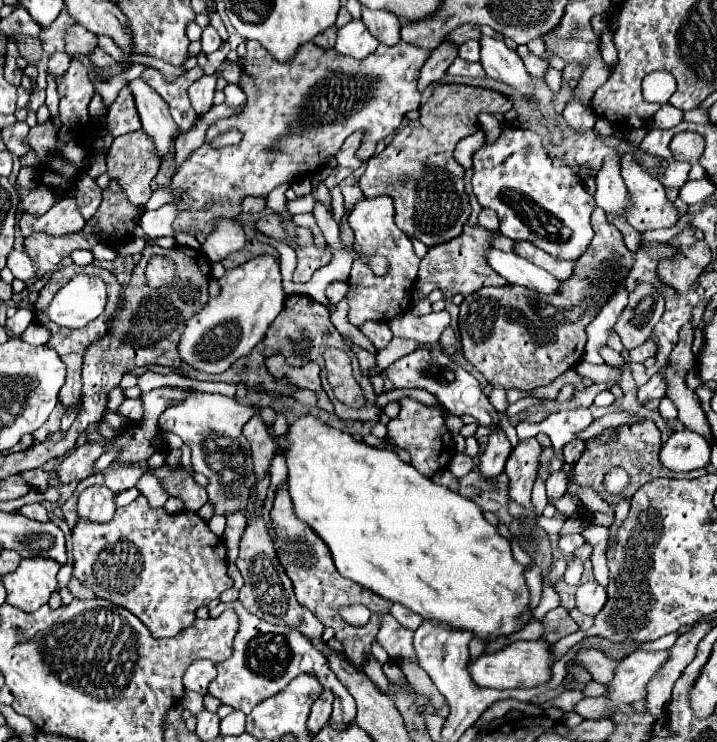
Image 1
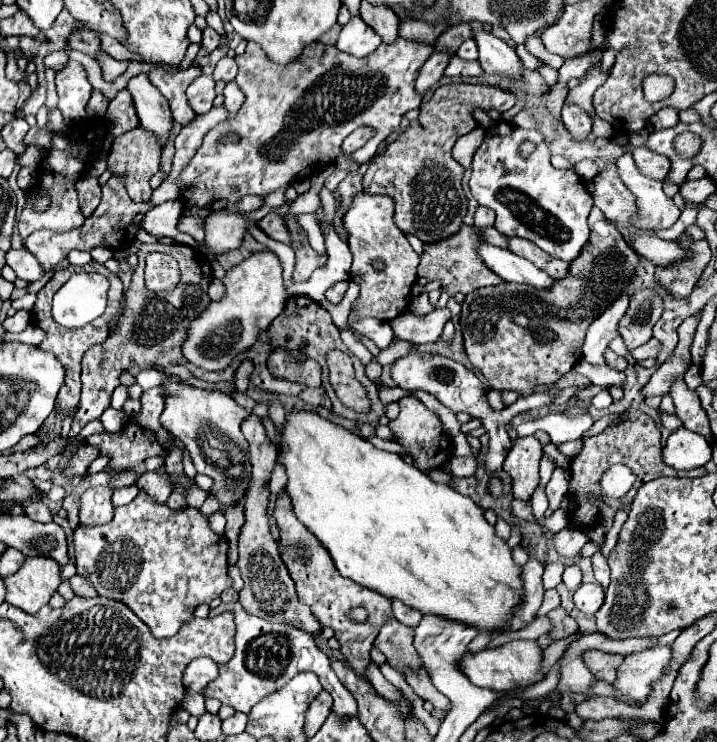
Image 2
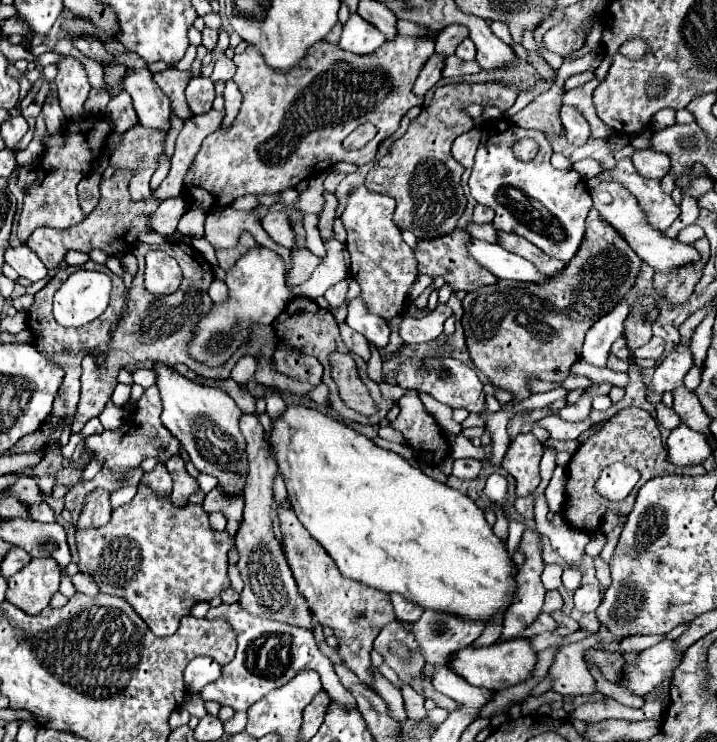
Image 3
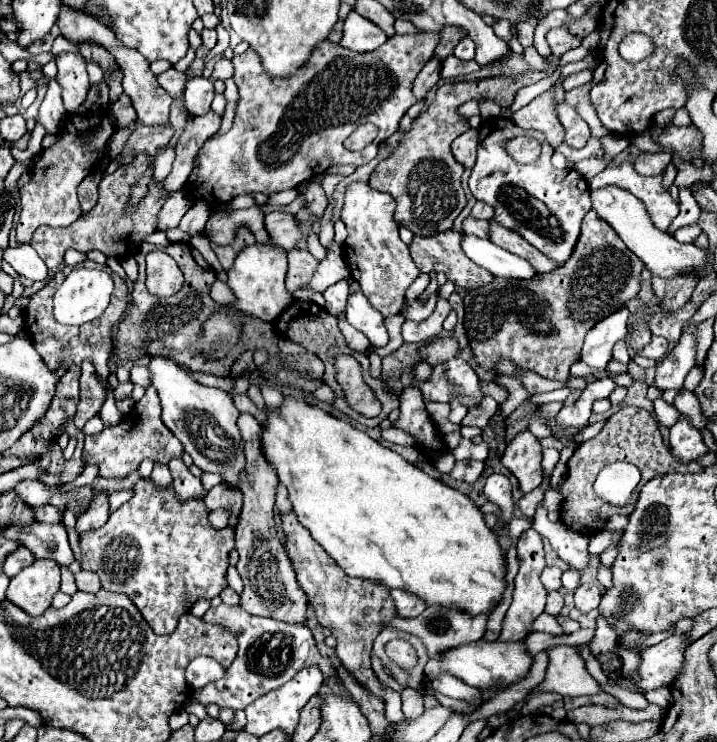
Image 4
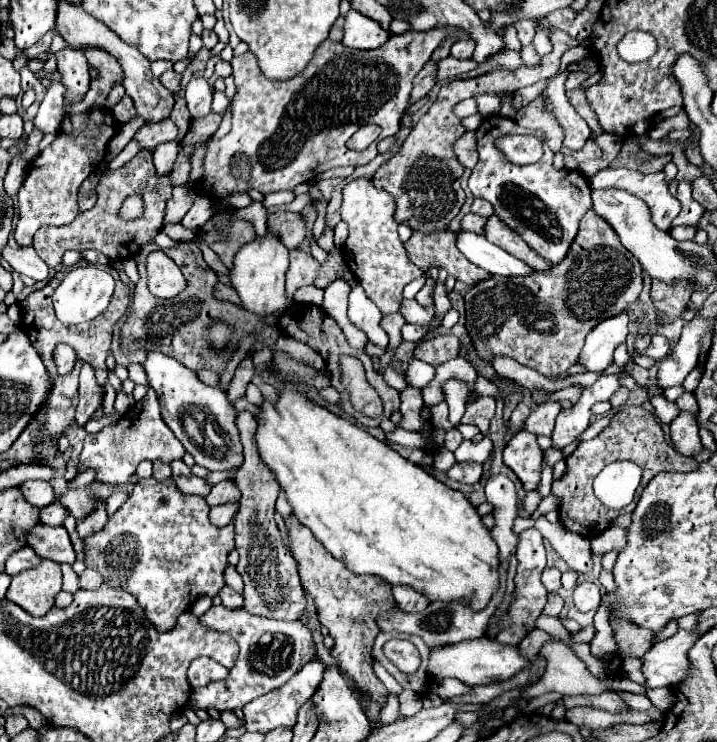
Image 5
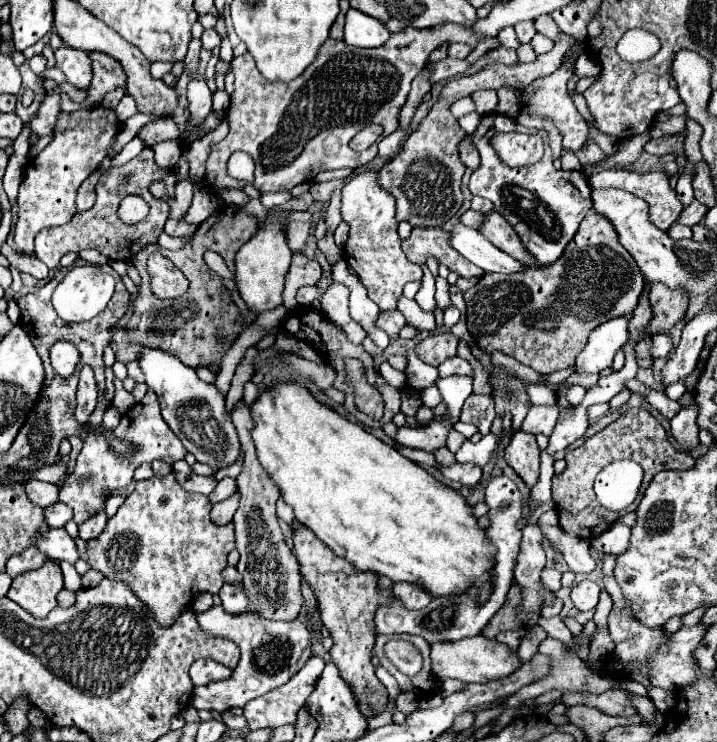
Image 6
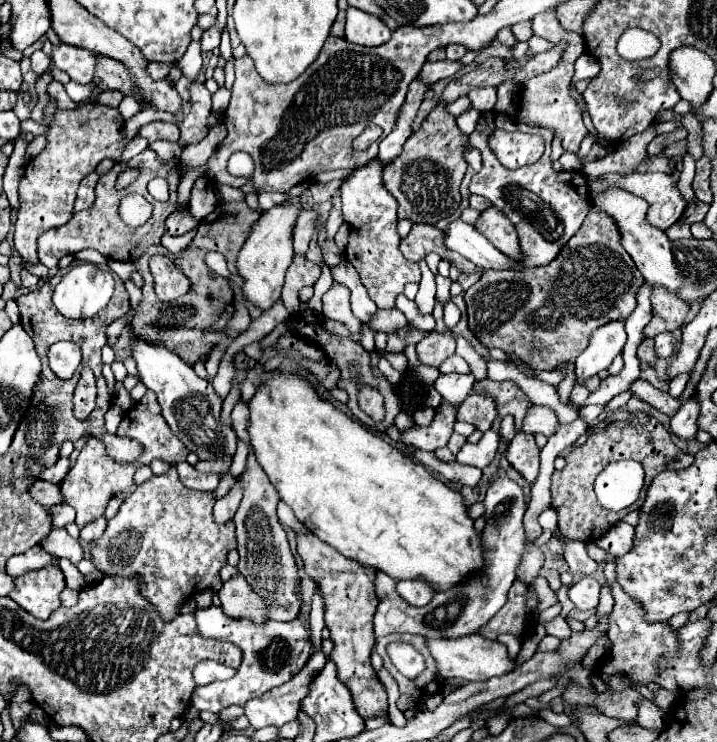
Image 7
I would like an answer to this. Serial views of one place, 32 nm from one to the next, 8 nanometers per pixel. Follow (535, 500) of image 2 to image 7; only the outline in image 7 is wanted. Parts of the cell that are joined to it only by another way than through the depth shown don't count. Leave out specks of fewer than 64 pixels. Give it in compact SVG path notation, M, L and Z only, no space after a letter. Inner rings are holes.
M570 540L566 544L566 550L564 550L564 560L568 562L570 570L574 574L582 574L582 572L596 572L598 564L586 554L586 544L584 542L576 542L576 540Z

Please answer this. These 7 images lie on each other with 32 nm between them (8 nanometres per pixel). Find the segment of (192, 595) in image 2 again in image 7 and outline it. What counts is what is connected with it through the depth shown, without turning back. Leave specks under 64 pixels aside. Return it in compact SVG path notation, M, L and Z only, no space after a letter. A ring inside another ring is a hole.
M170 466L166 474L152 476L148 482L138 486L120 506L118 514L108 520L106 532L100 540L92 542L92 560L104 574L116 576L140 576L140 592L146 596L164 616L170 620L178 614L178 606L196 592L206 588L218 592L222 580L218 576L220 568L226 564L226 556L236 548L236 532L232 520L218 524L212 516L216 496L214 492L200 492L192 488L184 488L180 484L176 466Z

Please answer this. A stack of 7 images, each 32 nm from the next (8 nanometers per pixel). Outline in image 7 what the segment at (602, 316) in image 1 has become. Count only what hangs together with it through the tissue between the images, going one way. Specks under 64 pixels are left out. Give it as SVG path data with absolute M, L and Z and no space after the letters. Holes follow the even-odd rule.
M624 320L608 322L600 326L592 336L588 348L576 358L576 386L584 386L584 382L596 376L600 370L606 370L612 360L622 352L626 344Z

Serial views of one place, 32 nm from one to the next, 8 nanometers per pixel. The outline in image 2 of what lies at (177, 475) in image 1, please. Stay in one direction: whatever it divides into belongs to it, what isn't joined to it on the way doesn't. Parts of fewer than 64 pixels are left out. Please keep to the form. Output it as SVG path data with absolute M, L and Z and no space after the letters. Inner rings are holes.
M194 484L194 486L190 488L190 492L186 494L186 502L188 502L188 506L194 506L194 508L200 508L200 506L204 504L206 496L208 496L208 492L204 492L202 488L198 488L198 486Z

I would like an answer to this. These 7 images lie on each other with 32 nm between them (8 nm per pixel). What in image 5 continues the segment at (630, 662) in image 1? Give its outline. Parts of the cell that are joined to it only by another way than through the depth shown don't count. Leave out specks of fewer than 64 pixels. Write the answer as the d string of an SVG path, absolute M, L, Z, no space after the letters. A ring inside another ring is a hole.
M678 630L672 638L666 638L658 642L646 656L642 674L646 676L646 688L674 688L676 684L682 684L690 676L690 660L688 650L696 644L700 634L696 630Z

